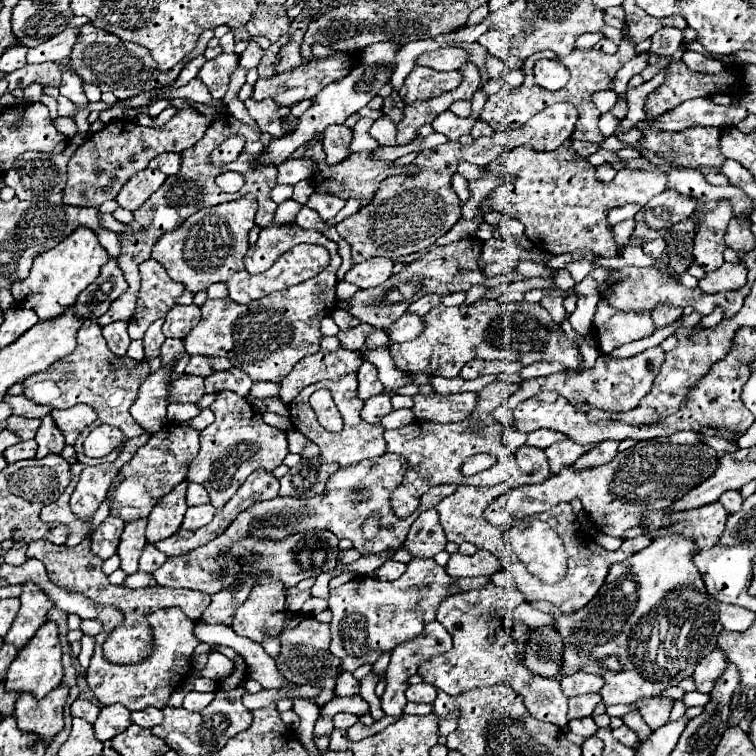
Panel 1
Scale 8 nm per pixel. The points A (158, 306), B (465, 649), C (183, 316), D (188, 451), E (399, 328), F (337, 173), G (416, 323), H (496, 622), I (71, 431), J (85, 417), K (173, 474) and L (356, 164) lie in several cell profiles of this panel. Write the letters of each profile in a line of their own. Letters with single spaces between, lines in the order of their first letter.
A
B H
C
D K
E G
F L
I J

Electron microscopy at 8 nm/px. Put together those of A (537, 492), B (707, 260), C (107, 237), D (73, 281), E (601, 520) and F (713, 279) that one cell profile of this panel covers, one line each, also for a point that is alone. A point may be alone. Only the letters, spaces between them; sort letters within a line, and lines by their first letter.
A E
B
C
D
F

